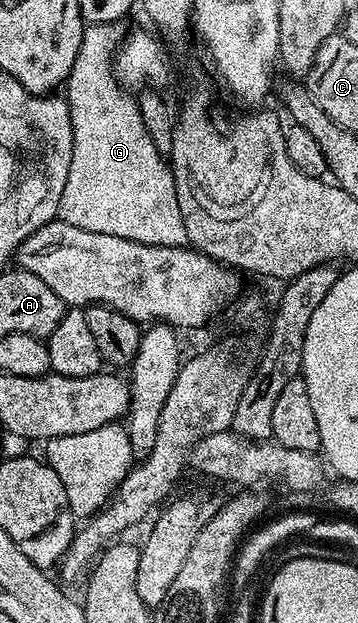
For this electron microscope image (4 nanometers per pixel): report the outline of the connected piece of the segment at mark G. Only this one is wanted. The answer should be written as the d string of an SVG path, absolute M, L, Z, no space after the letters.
M122 22L117 24L86 24L82 29L80 54L76 54L76 62L64 85L64 95L72 114L72 166L68 166L68 182L64 182L64 194L60 194L57 219L68 222L72 226L80 226L80 230L92 230L96 234L112 234L116 238L126 238L141 244L163 244L164 246L181 248L187 243L187 239L184 218L180 218L180 202L176 202L174 174L170 171L167 161L156 150L156 142L152 142L152 134L148 134L148 130L144 126L144 118L140 114L135 97L119 84L114 70L114 57L128 35L126 26Z

